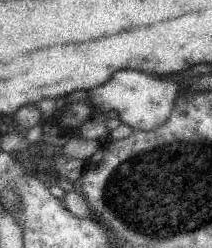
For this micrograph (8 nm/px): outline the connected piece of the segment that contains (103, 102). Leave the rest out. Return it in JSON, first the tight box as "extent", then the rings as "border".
{"extent":[89,70,179,131],"border":[[[121,70],[107,84],[91,90],[89,100],[96,112],[116,115],[135,131],[150,131],[167,122],[179,92],[179,84],[169,78],[155,78],[137,70]]]}

